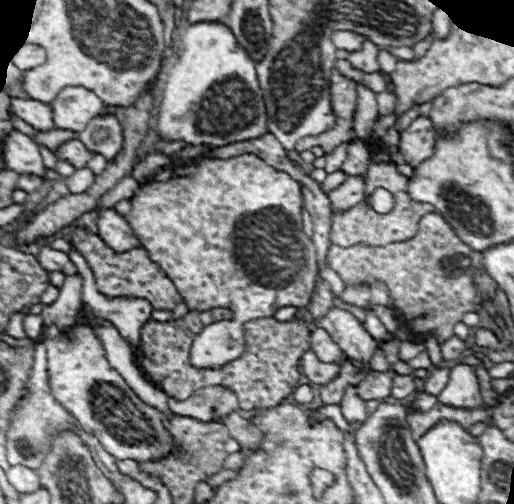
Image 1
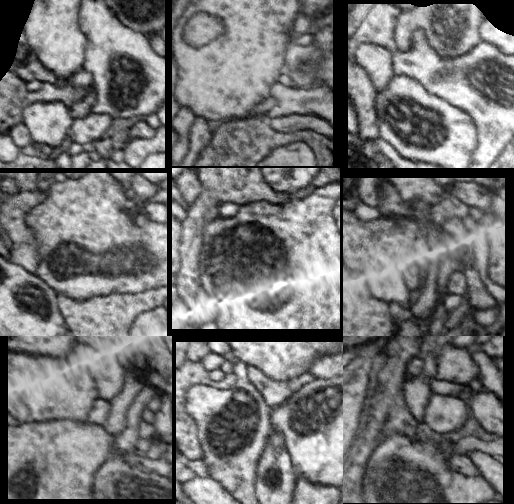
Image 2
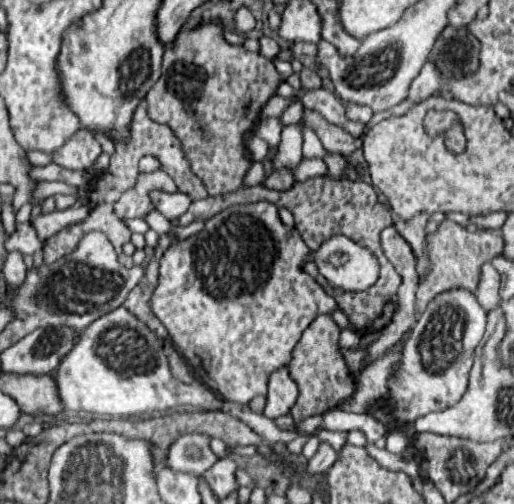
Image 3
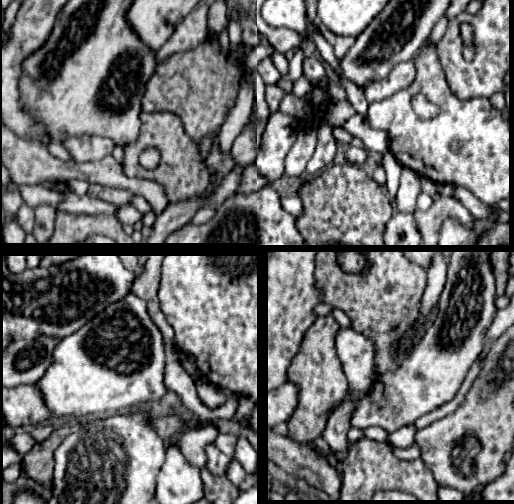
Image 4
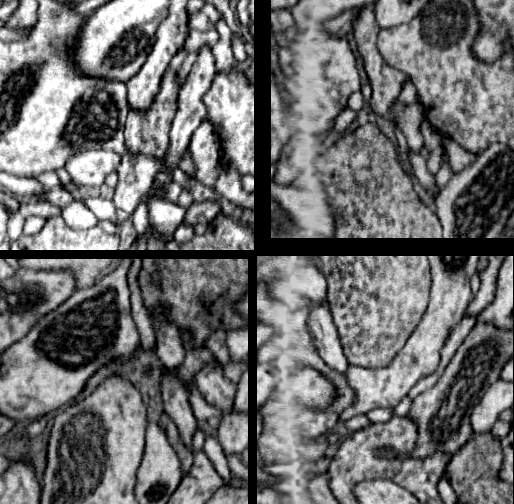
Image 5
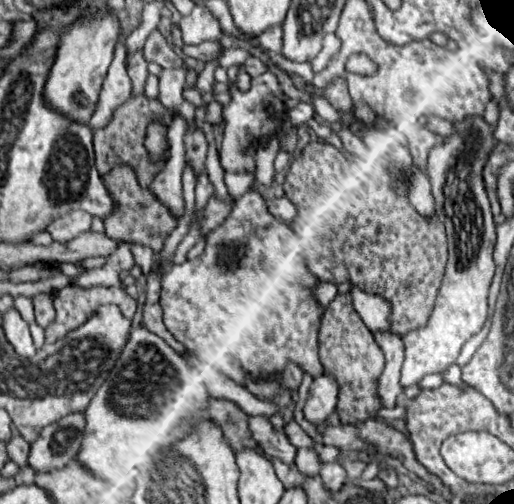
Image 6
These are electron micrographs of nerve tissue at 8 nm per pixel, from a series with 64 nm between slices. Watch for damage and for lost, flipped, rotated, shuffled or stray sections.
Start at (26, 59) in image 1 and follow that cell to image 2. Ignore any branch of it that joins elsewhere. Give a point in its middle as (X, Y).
(463, 463)

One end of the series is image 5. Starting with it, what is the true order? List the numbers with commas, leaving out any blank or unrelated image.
5, 6, 4, 1, 3, 2

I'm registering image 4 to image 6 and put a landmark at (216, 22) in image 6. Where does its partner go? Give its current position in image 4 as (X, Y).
(296, 11)

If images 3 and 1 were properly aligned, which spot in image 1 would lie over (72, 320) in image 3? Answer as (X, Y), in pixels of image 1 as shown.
(267, 71)

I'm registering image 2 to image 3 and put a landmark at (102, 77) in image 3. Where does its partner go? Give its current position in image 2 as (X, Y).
(26, 335)

